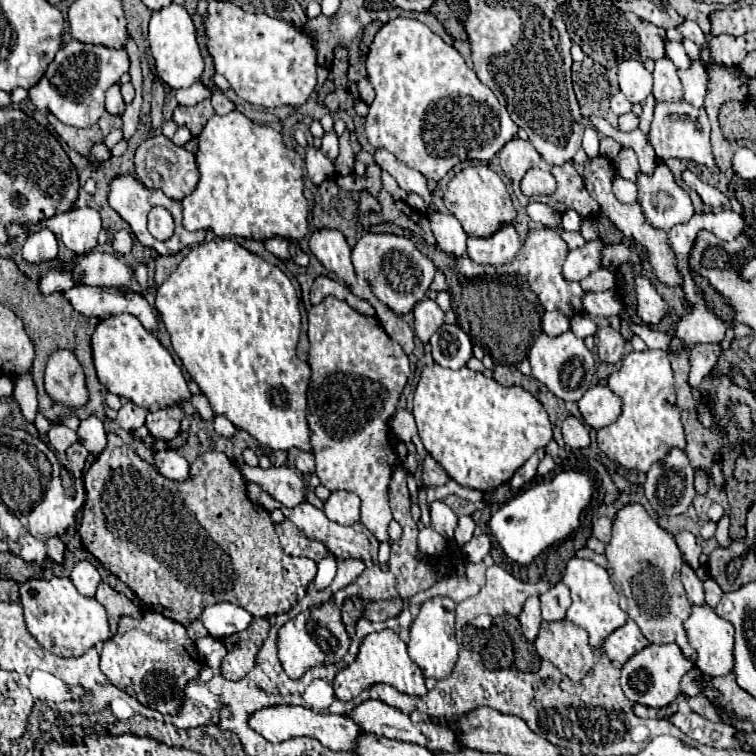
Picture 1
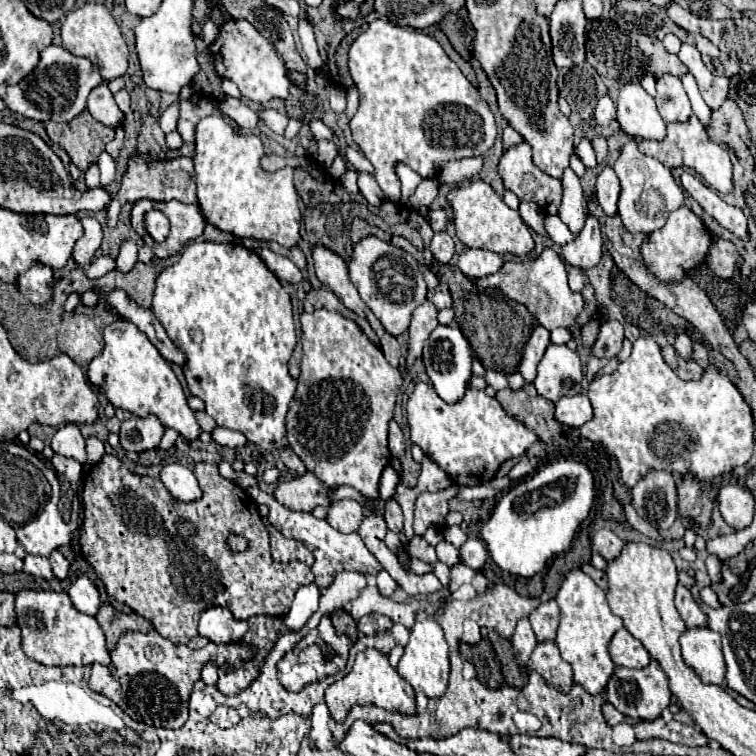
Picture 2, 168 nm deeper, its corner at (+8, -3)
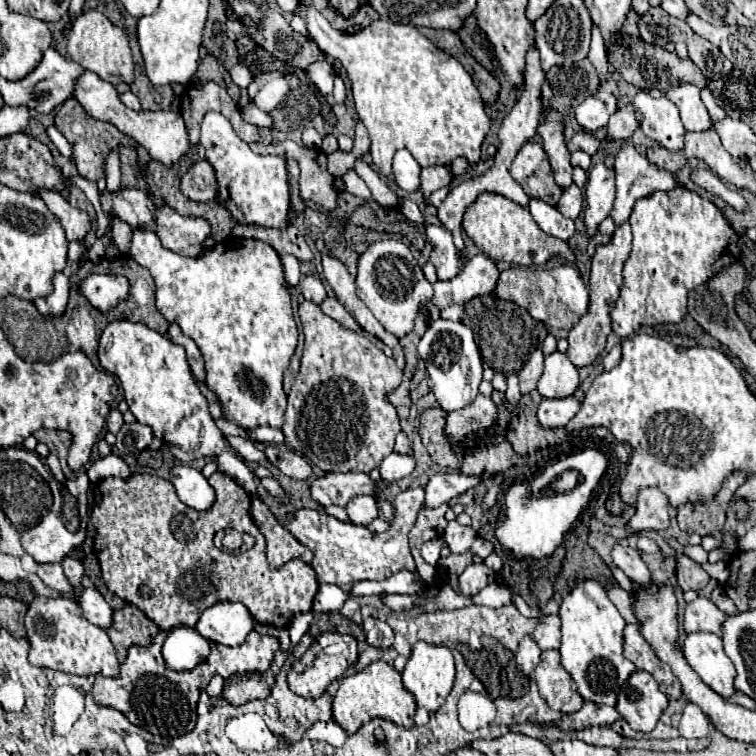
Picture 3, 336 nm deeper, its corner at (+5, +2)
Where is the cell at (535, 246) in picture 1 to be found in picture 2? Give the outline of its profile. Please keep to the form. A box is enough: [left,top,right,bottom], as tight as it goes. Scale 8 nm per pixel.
[476,249,584,331]

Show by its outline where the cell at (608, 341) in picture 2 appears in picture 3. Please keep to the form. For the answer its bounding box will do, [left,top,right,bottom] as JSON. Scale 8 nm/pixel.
[611,184,739,338]

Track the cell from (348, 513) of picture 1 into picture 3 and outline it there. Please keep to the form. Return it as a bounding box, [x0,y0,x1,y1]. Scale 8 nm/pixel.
[345,496,377,526]

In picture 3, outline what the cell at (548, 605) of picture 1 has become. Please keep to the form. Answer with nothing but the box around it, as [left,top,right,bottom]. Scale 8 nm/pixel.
[535,614,561,650]

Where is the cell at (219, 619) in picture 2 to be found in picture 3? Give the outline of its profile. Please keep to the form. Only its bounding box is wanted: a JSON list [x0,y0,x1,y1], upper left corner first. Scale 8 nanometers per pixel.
[195,602,253,646]

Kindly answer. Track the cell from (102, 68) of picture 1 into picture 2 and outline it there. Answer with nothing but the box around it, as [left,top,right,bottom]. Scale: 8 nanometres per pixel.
[4,45,102,123]

